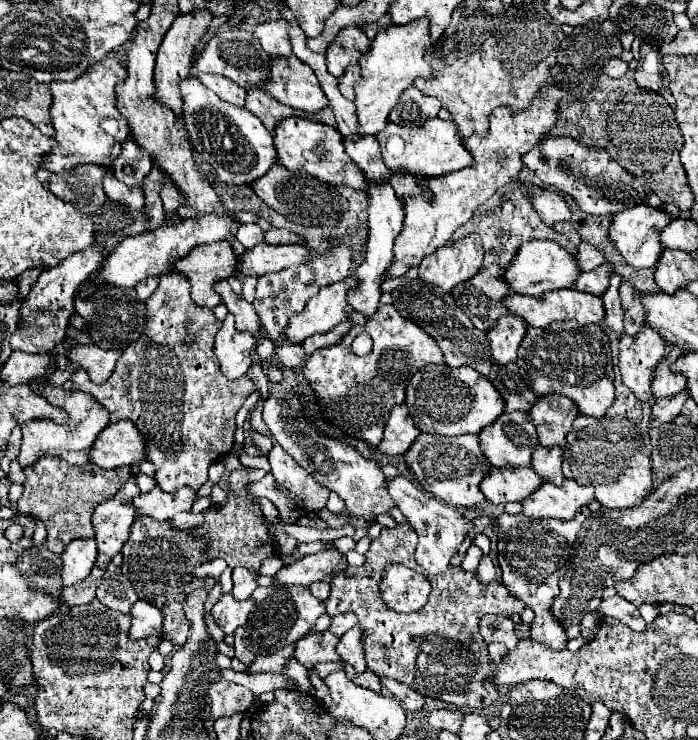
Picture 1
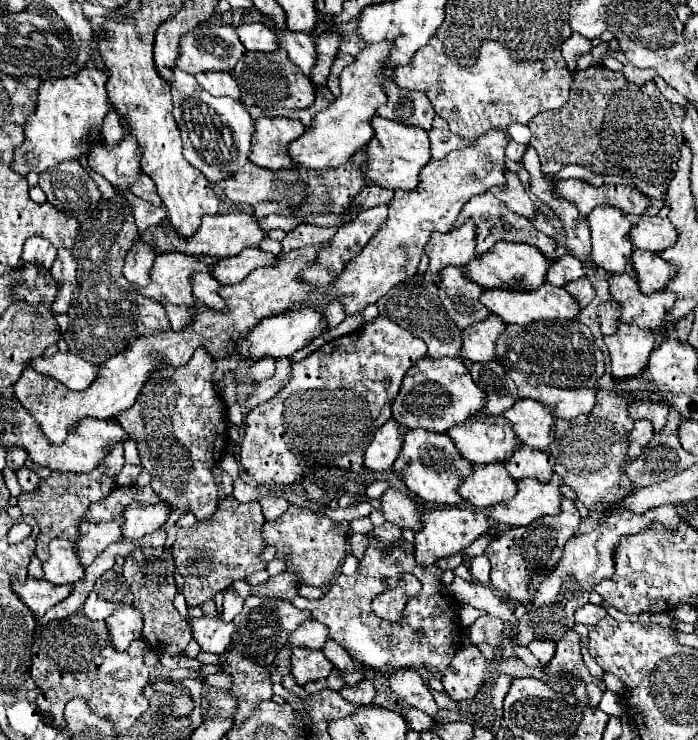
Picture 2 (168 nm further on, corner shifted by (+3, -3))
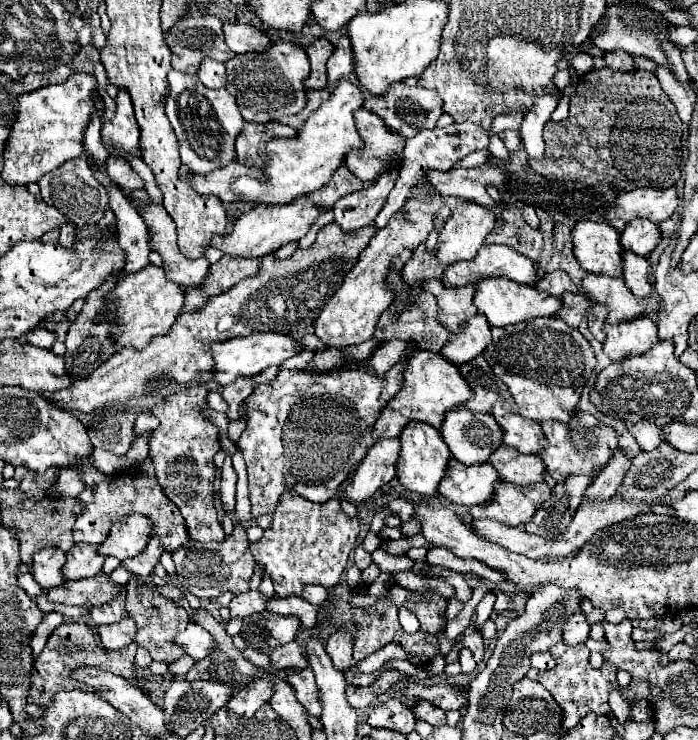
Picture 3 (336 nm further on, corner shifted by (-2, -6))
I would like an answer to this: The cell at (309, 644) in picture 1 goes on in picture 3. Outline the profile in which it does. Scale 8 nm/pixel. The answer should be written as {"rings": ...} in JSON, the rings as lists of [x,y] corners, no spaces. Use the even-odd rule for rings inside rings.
{"rings":[[[310,667],[302,669],[302,671],[288,671],[288,683],[294,687],[296,691],[296,699],[308,709],[308,713],[312,717],[320,717],[322,711],[322,703],[318,697],[318,685],[314,681],[314,673]]]}

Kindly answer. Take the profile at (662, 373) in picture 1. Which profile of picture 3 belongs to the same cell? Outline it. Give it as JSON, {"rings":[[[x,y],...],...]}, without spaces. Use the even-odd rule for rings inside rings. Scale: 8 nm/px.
{"rings":[[[642,419],[642,421],[634,423],[634,425],[630,423],[628,431],[636,437],[636,441],[638,441],[642,451],[652,451],[652,449],[656,449],[664,441],[662,427],[658,427],[656,423],[652,423],[648,419]]]}

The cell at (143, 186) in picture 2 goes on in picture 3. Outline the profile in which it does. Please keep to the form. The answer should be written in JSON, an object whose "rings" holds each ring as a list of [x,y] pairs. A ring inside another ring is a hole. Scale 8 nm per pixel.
{"rings":[[[108,157],[106,159],[106,169],[108,169],[108,175],[126,191],[138,191],[144,187],[140,175],[130,167],[130,163],[122,161],[122,159],[114,159],[114,157]]]}

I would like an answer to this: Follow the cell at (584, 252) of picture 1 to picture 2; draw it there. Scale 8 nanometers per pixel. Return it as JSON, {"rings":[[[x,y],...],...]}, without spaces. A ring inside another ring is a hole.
{"rings":[[[561,256],[557,262],[553,262],[553,266],[549,268],[549,274],[545,276],[545,282],[553,284],[553,286],[563,286],[571,280],[577,280],[583,276],[583,266],[575,256]]]}

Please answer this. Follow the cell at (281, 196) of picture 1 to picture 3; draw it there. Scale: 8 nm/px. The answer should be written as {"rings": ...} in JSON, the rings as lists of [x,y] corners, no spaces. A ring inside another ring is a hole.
{"rings":[[[240,163],[228,165],[226,169],[216,169],[214,173],[206,175],[206,177],[202,177],[202,175],[198,175],[198,173],[192,173],[192,179],[188,179],[188,173],[192,173],[190,167],[188,167],[188,165],[182,165],[180,177],[182,177],[184,181],[190,181],[198,193],[202,193],[202,195],[216,195],[216,197],[220,197],[222,201],[228,201],[228,203],[240,201],[240,197],[230,191],[230,183],[232,183],[240,173],[248,175],[248,177],[258,177],[258,179],[264,177],[264,173],[260,171],[260,167],[244,167],[244,165],[240,165]]]}

